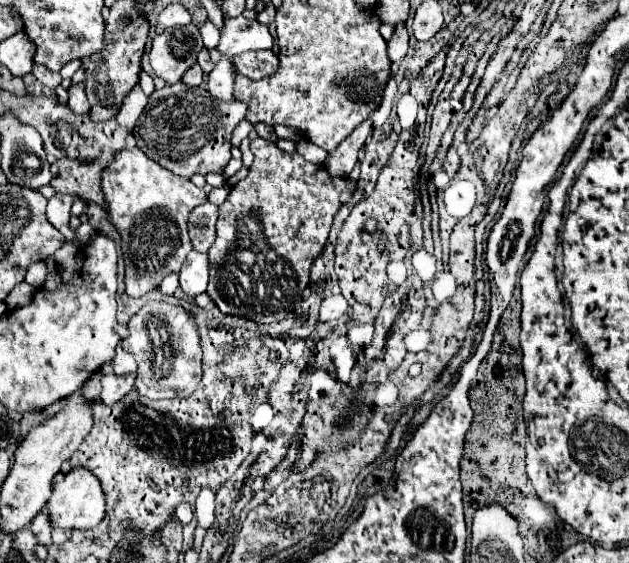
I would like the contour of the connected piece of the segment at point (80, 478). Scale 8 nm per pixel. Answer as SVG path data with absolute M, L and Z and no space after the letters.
M72 468L70 472L64 474L62 480L54 482L50 502L46 502L46 512L48 512L50 524L54 528L62 528L62 530L94 528L96 524L102 522L104 512L106 512L106 496L102 492L102 486L100 486L98 478L84 468Z

